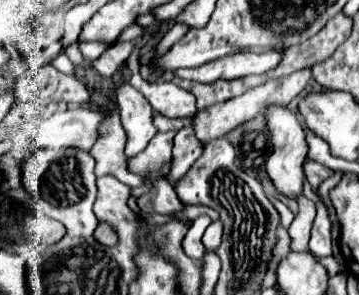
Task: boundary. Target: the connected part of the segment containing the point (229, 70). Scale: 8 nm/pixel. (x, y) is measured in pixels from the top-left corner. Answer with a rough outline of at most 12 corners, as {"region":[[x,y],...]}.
{"region":[[281,51],[237,53],[201,67],[179,68],[197,83],[263,75],[283,61]]}

